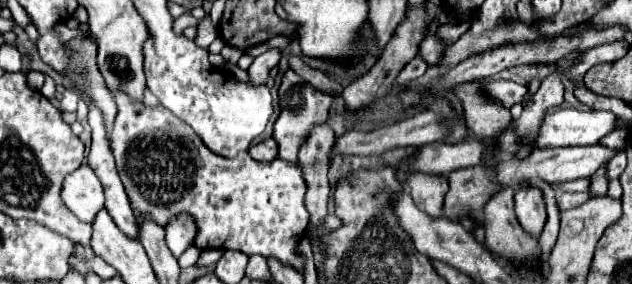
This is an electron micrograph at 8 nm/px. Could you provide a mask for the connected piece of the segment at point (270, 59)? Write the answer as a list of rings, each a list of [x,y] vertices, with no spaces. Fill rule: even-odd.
[[[268,50],[268,52],[260,54],[258,58],[254,58],[254,62],[248,68],[250,84],[252,86],[266,84],[270,78],[270,70],[278,64],[278,60],[280,60],[280,50]]]

